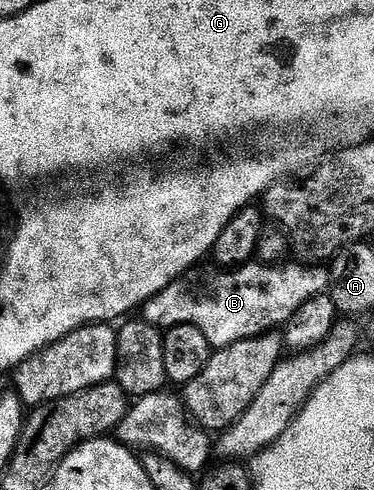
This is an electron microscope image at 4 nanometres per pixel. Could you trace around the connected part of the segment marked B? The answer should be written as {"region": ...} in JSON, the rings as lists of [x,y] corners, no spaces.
{"region":[[[248,264],[228,272],[215,272],[219,274],[188,272],[143,303],[142,321],[156,328],[195,326],[213,348],[257,338],[282,327],[318,294],[328,293],[331,276],[326,269],[287,265]]]}

